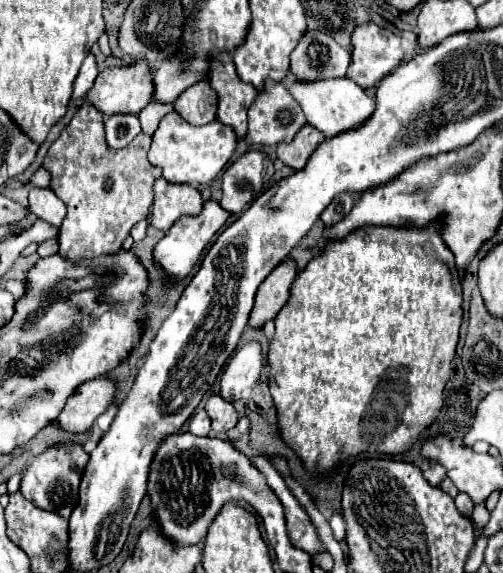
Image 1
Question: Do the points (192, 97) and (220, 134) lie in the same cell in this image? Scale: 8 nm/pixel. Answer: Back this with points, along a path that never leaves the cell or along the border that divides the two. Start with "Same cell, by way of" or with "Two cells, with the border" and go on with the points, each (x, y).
Two cells, with the border (174, 111), (193, 126), (204, 126), (216, 119)

